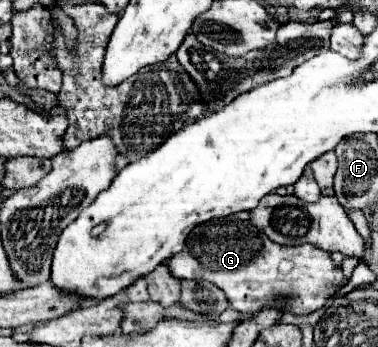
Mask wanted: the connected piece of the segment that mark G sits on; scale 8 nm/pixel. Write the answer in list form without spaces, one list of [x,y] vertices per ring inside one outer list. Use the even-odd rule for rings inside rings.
[[[236,216],[196,226],[184,250],[168,260],[168,268],[178,280],[208,280],[216,284],[228,296],[230,306],[248,316],[256,314],[268,302],[282,304],[286,312],[312,314],[326,304],[344,280],[342,270],[334,266],[328,252],[310,244],[274,244],[252,222],[242,222]]]

